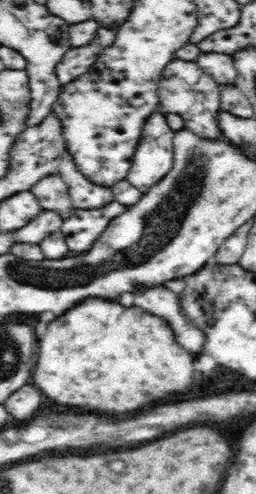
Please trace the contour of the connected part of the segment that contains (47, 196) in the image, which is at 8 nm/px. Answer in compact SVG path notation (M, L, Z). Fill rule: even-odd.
M59 174L43 177L35 186L31 187L30 191L36 196L38 204L43 209L64 213L62 219L69 218L72 213L76 212L68 193L68 186Z

